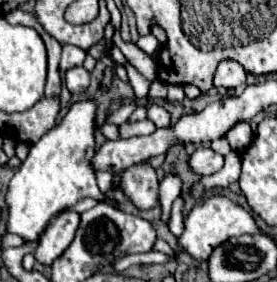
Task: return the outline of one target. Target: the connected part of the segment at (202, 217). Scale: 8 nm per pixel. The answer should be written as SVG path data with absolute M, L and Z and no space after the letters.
M210 196L210 198L204 198L202 204L196 204L190 210L190 214L186 218L184 234L178 238L178 244L190 256L194 256L198 260L208 260L208 254L212 254L212 250L216 246L220 246L220 242L226 242L228 238L234 238L234 236L250 234L252 230L256 230L256 224L254 224L254 216L250 212L246 212L242 206L236 206L232 200L228 200L224 196Z

